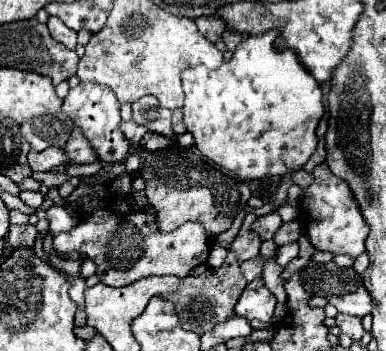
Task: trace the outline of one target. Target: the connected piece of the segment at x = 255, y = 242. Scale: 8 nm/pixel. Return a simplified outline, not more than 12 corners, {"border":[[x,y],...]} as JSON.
{"border":[[248,213],[230,249],[238,261],[256,257],[262,241],[250,229],[256,219]]}

